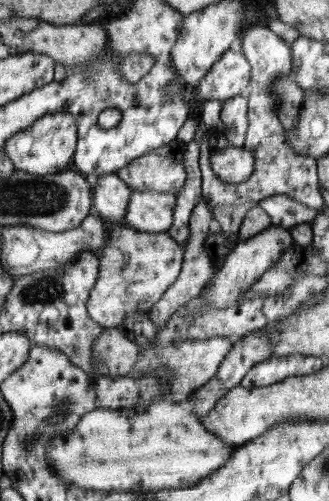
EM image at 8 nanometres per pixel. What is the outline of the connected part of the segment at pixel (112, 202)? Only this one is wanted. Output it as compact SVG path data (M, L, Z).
M117 173L91 176L94 182L94 206L107 224L124 225L126 209L133 194Z

